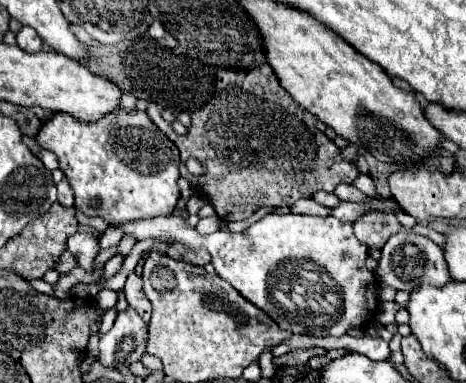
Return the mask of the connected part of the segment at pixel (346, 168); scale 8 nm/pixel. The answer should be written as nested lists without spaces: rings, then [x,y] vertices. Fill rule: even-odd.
[[[256,64],[250,70],[216,68],[216,86],[210,108],[210,132],[202,124],[194,124],[184,136],[176,134],[172,126],[160,114],[156,114],[154,104],[148,106],[148,116],[178,146],[182,158],[182,178],[192,182],[192,186],[208,198],[208,202],[214,206],[216,214],[224,222],[246,220],[262,206],[292,206],[300,198],[312,198],[318,190],[332,192],[338,184],[352,184],[358,176],[358,168],[352,162],[346,162],[340,154],[340,148],[316,128],[314,122],[318,122],[318,118],[300,108],[290,98],[268,64]],[[192,156],[206,164],[208,172],[204,176],[192,176],[184,168],[184,162]]]

